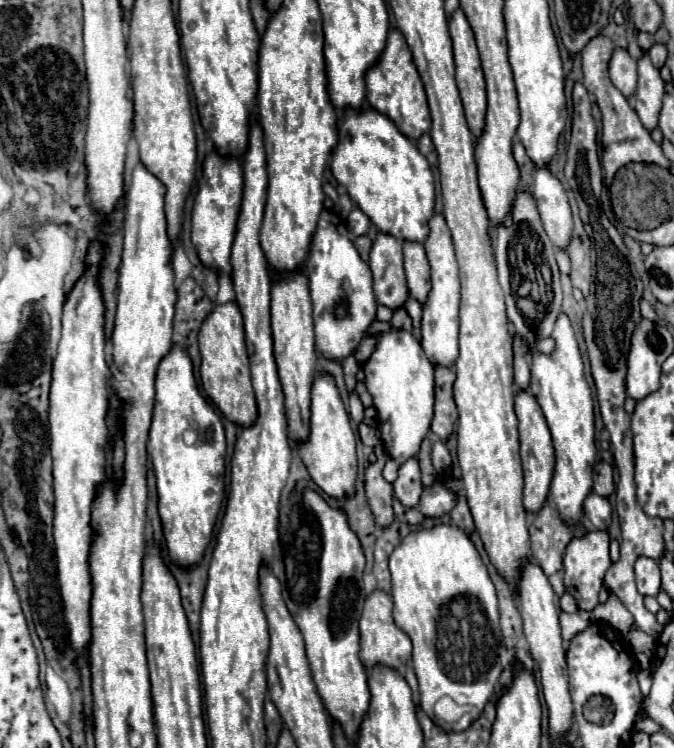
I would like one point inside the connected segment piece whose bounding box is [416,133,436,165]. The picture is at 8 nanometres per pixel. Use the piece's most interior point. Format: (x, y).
(424, 143)

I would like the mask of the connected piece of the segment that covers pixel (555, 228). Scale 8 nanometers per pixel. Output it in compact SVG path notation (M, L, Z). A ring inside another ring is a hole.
M548 165L536 169L532 197L536 201L546 235L556 247L566 249L572 233L572 213L566 191Z

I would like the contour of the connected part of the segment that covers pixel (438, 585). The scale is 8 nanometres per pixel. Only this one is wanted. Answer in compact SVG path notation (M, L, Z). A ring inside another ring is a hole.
M438 523L430 529L418 529L406 535L390 555L392 573L392 599L394 599L394 621L408 633L414 643L412 661L420 683L420 705L430 719L446 731L464 731L484 709L494 693L496 681L500 679L500 623L498 623L498 601L490 575L482 563L480 553L470 541L468 533L458 525ZM440 697L452 697L458 705L466 705L466 713L458 723L446 723L434 713L434 703Z

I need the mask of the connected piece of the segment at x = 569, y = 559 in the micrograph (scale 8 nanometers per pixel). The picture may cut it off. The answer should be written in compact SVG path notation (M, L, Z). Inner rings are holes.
M588 531L568 543L564 551L564 585L566 591L576 599L580 609L592 611L598 605L598 593L604 585L604 573L612 565L610 561L610 535L608 531Z

